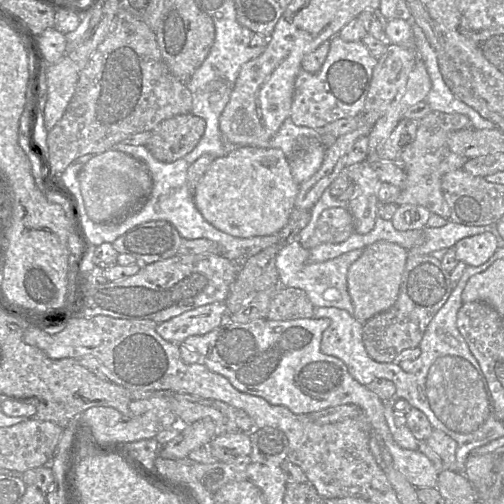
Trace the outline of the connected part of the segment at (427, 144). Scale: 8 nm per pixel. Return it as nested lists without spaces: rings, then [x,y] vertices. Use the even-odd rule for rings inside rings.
[[[431,111],[422,118],[415,138],[403,148],[401,154],[400,164],[407,175],[406,185],[396,198],[392,198],[392,201],[387,203],[394,203],[398,206],[405,204],[420,205],[427,208],[431,213],[449,220],[451,210],[444,198],[441,180],[446,173],[463,169],[468,158],[450,150],[448,135],[467,128],[471,128],[469,118],[459,113],[448,114]]]

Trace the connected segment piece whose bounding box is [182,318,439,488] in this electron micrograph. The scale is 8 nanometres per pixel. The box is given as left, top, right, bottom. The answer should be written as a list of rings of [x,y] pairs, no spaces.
[[[328,318],[233,322],[204,335],[189,336],[182,344],[196,350],[201,355],[199,363],[226,377],[240,392],[285,406],[295,414],[309,414],[343,404],[359,406],[391,454],[396,469],[416,488],[437,487],[439,471],[433,462],[422,452],[402,448],[395,442],[384,417],[384,401],[355,380],[341,359],[321,351],[322,334],[329,325]]]

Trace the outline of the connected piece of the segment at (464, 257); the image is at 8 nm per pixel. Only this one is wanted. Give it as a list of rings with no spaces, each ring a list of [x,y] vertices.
[[[491,232],[463,238],[454,247],[458,261],[470,266],[484,264],[499,248],[498,241]]]

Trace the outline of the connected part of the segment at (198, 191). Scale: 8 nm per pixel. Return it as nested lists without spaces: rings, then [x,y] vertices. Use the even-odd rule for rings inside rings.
[[[245,146],[213,160],[195,187],[194,203],[209,223],[227,234],[269,236],[288,223],[299,189],[282,150]]]

